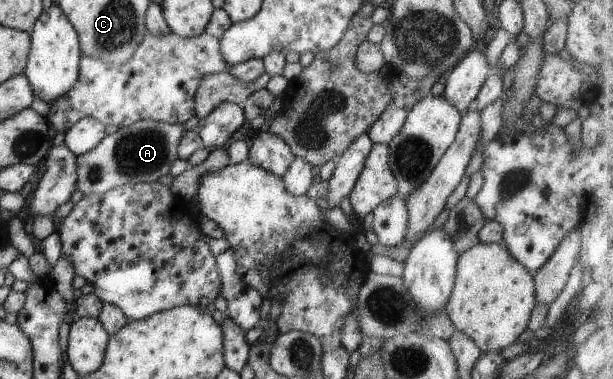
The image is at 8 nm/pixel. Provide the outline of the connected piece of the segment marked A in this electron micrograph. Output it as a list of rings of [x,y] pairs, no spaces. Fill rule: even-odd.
[[[140,119],[130,126],[119,127],[106,135],[92,150],[76,156],[75,190],[83,195],[103,194],[125,184],[156,182],[168,174],[169,166],[177,159],[177,142],[184,132],[181,124],[168,124]]]

